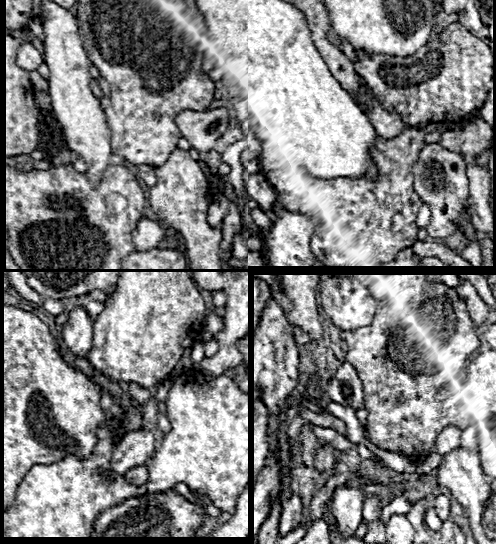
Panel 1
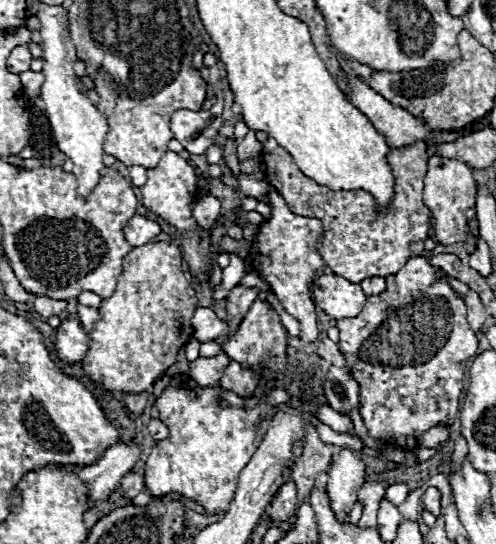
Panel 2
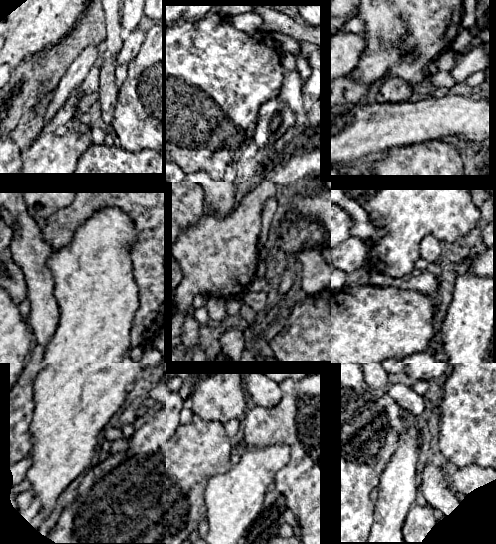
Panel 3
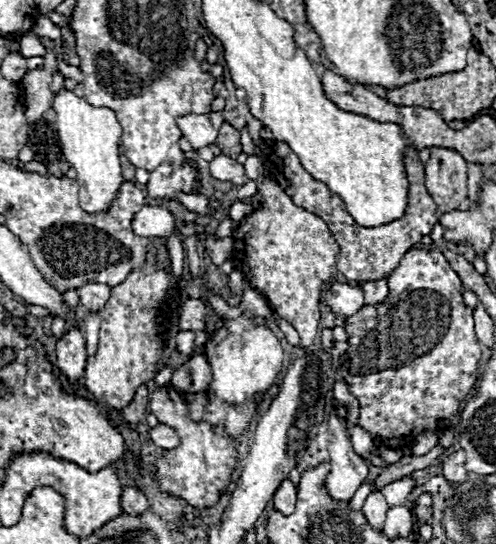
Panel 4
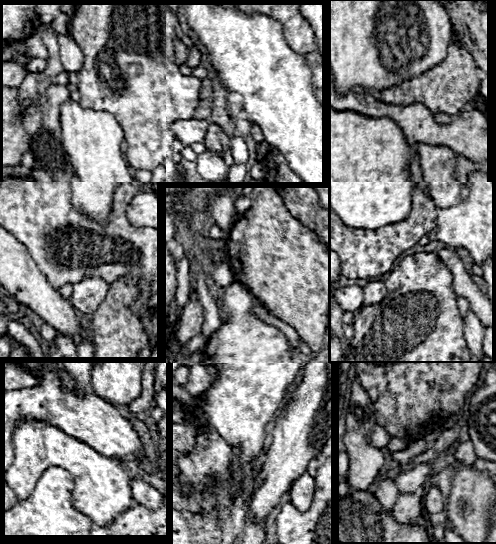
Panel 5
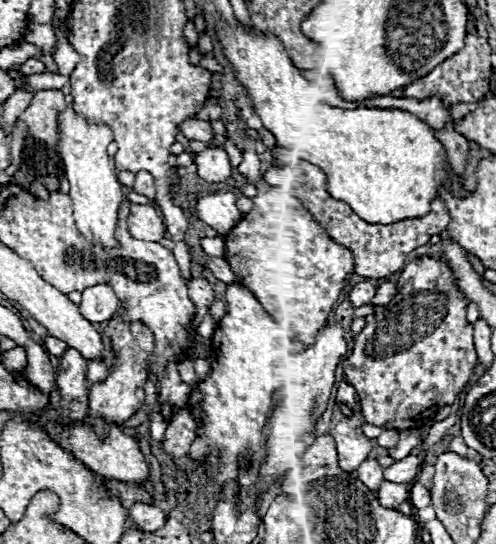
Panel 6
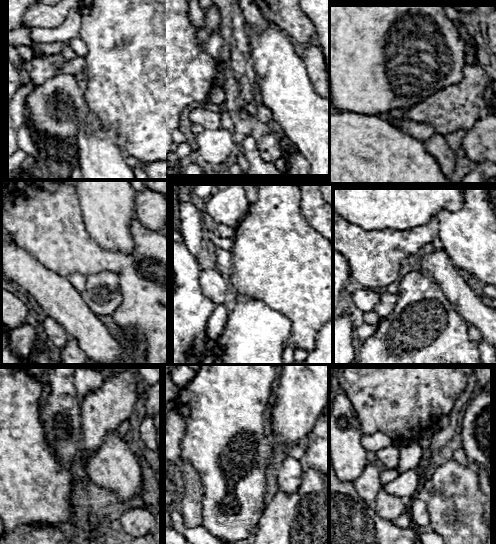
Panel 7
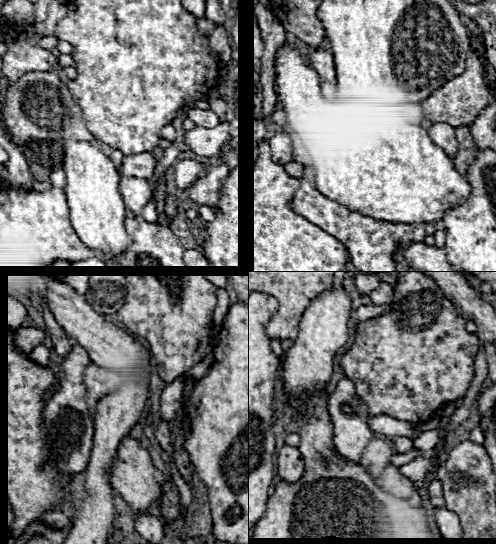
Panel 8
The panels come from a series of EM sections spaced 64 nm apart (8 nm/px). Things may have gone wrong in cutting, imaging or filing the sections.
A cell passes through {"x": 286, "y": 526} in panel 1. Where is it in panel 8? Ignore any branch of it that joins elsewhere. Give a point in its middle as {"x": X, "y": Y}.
{"x": 289, "y": 465}

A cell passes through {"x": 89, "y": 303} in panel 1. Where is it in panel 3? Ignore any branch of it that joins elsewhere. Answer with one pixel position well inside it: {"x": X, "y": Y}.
{"x": 396, "y": 363}

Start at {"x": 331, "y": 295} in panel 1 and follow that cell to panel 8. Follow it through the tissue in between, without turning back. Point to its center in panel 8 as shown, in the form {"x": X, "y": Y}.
{"x": 365, "y": 283}

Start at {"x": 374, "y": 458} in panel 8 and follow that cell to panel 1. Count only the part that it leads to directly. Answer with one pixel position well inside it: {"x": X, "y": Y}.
{"x": 400, "y": 531}

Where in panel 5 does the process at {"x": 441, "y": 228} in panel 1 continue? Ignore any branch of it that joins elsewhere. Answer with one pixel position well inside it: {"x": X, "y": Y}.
{"x": 438, "y": 163}

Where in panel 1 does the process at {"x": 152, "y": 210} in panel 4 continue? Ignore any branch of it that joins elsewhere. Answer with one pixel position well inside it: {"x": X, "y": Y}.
{"x": 146, "y": 237}

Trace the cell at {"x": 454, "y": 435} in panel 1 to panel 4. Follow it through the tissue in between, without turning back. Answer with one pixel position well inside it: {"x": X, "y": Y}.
{"x": 426, "y": 442}

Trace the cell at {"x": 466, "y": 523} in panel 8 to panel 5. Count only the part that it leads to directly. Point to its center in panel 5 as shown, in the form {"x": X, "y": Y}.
{"x": 471, "y": 504}

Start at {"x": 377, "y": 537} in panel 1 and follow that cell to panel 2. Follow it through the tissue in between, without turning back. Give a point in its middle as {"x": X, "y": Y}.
{"x": 370, "y": 496}

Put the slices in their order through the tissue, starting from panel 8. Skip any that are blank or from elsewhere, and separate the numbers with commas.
8, 7, 6, 5, 4, 3, 2, 1

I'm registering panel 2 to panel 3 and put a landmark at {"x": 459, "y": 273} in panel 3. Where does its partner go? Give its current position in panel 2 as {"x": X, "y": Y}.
{"x": 125, "y": 439}

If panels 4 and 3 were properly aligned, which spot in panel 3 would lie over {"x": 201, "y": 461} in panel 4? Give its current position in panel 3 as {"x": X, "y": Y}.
{"x": 425, "y": 201}

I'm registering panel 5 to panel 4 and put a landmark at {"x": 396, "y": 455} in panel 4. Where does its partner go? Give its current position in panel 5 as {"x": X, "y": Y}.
{"x": 407, "y": 448}

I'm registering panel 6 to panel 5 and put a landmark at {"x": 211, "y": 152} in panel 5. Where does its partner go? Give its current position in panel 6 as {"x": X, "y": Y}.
{"x": 214, "y": 157}

